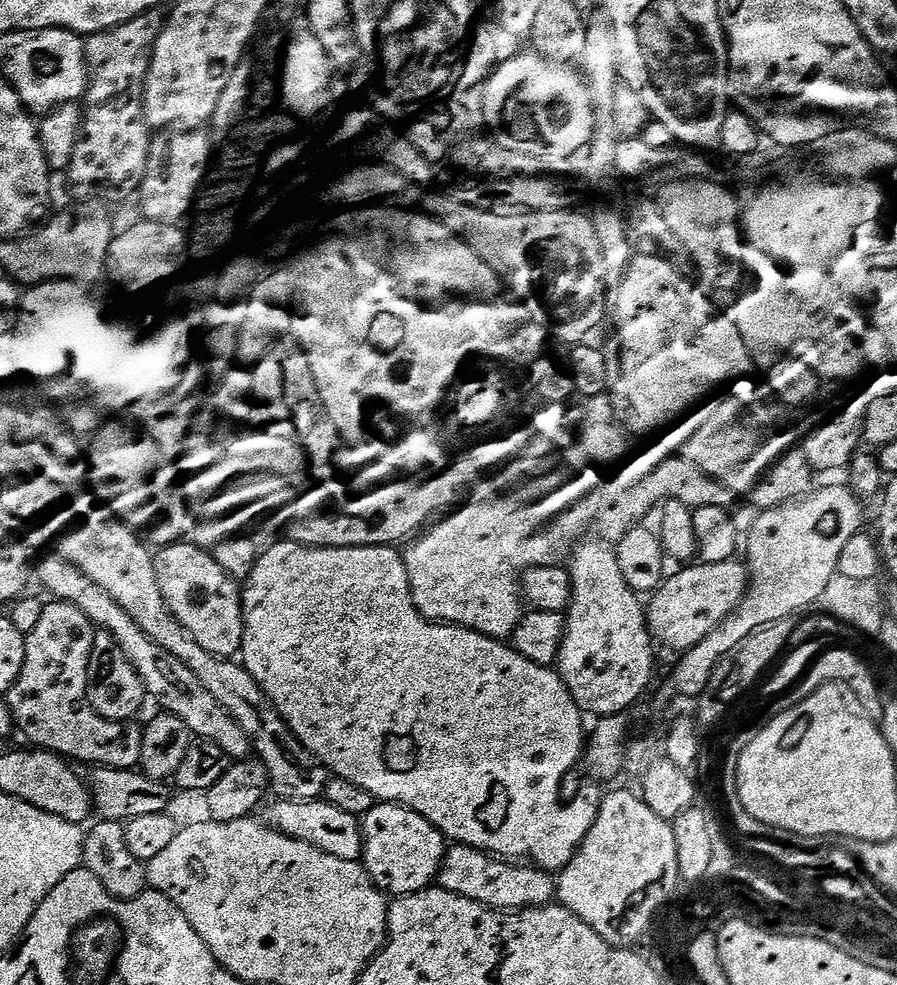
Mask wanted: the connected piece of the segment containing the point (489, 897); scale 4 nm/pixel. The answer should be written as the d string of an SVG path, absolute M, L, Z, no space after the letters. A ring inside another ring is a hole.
M452 846L445 851L438 884L447 892L470 898L493 910L542 908L554 900L554 880L549 873L531 866L513 866L508 862L497 862L486 852L463 846Z

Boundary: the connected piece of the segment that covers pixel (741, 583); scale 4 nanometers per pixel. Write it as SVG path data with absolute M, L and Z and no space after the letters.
M739 559L718 565L696 562L677 572L680 573L673 580L672 577L665 579L647 601L646 615L653 641L675 654L683 654L694 650L694 646L732 617L748 592L750 577L747 567Z

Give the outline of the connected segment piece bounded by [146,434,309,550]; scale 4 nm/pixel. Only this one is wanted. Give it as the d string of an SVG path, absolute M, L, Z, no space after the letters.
M266 434L259 435L244 437L225 456L223 453L217 458L214 466L210 466L201 472L191 473L185 479L188 481L185 484L183 481L179 485L178 496L181 496L185 501L179 500L179 498L173 499L164 515L155 524L151 525L150 531L147 533L149 536L146 536L146 540L153 549L169 548L172 544L187 541L198 523L198 515L196 516L196 512L192 508L203 509L215 496L219 496L225 488L230 488L233 484L243 481L245 478L263 478L266 476L292 482L295 481L295 476L300 476L303 472L306 472L309 462L300 444L285 442L281 439L275 440Z

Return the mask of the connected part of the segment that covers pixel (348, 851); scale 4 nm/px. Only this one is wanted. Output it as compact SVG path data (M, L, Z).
M281 800L276 804L269 803L268 818L266 824L275 832L281 832L283 836L304 842L330 854L334 858L343 860L360 860L364 854L364 834L362 824L357 817L350 814L342 814L334 805L319 800Z

